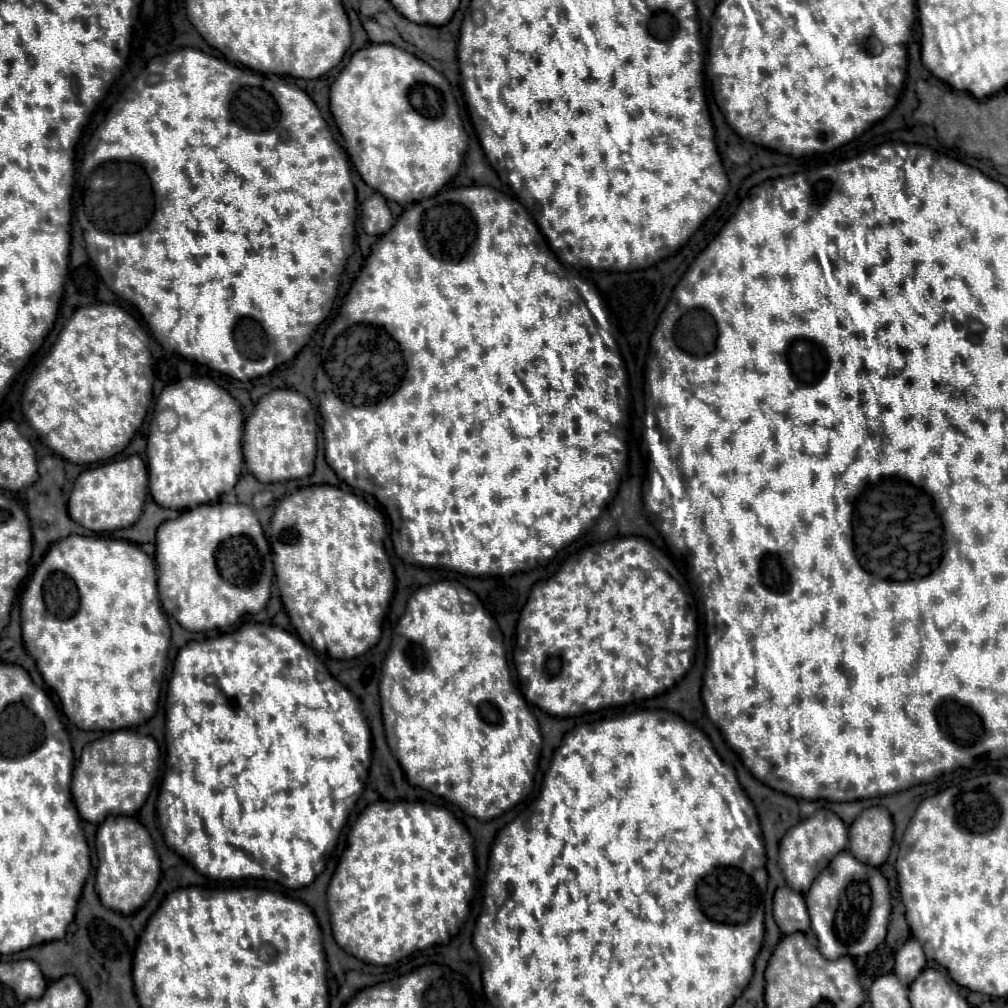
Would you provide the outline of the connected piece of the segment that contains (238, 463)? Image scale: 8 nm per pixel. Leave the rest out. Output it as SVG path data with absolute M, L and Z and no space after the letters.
M185 377L161 391L157 407L173 409L179 423L169 433L153 427L147 437L149 493L155 503L167 509L191 509L233 491L243 467L243 413L237 401L209 377Z

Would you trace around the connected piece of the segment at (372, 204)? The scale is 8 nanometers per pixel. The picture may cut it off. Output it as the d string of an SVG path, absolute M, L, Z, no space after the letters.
M373 193L365 203L363 203L363 229L369 235L383 235L391 229L393 225L393 215L385 203L385 197L381 193Z

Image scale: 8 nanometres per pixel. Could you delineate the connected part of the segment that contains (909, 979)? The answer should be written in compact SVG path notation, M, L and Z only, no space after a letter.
M909 939L899 951L897 951L897 959L895 959L895 969L893 973L899 977L899 981L903 985L913 983L913 979L921 973L921 969L925 967L925 953L923 947L917 939Z

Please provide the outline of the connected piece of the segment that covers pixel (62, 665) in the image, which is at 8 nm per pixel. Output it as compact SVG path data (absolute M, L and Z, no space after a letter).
M69 535L65 539L59 539L51 545L35 573L31 575L23 597L21 597L21 629L23 629L23 643L27 653L35 659L35 665L39 673L45 671L45 683L57 691L65 715L85 731L117 731L117 729L129 729L145 723L153 717L159 701L161 691L161 677L167 663L167 651L171 645L171 629L165 619L165 613L161 609L159 597L157 597L157 575L155 575L155 563L153 559L139 549L139 545L125 541L125 539L105 539L105 537L83 537L83 535Z

